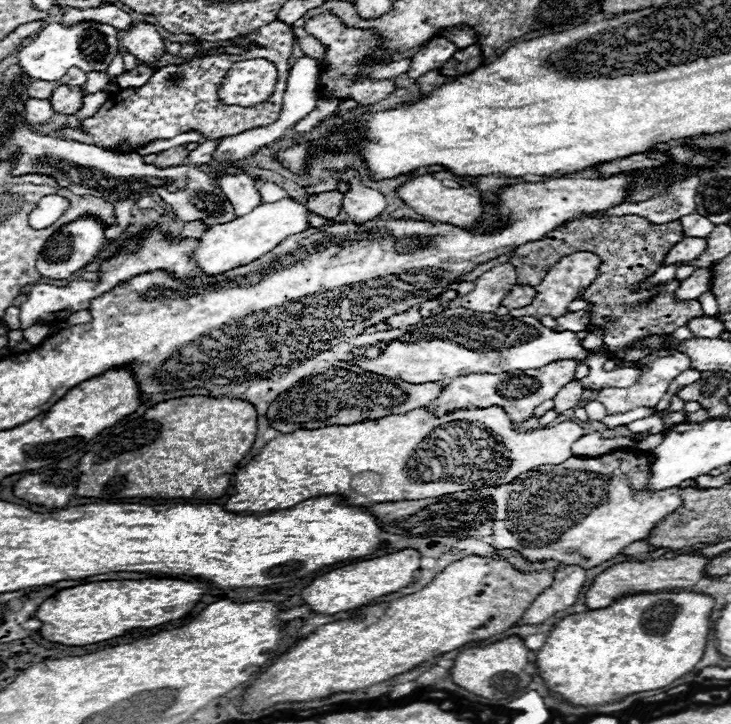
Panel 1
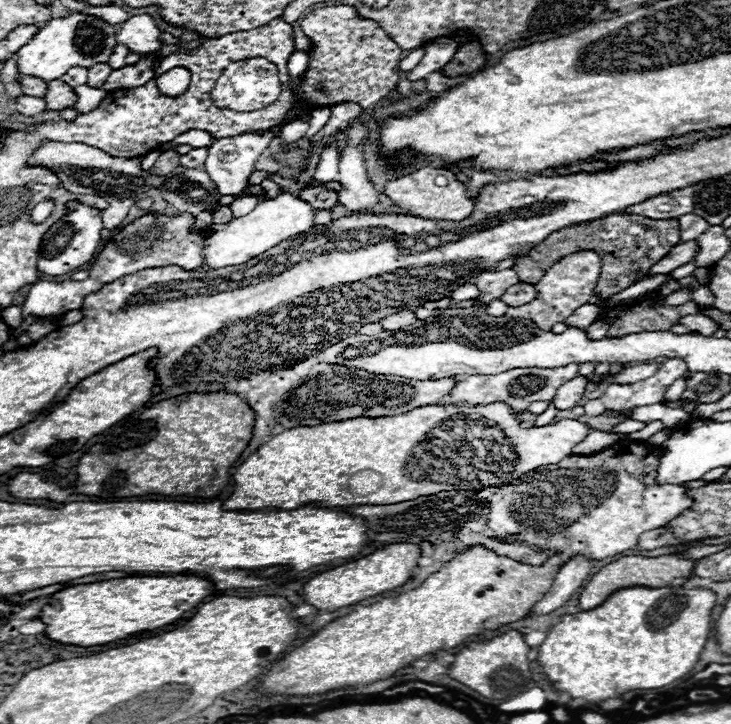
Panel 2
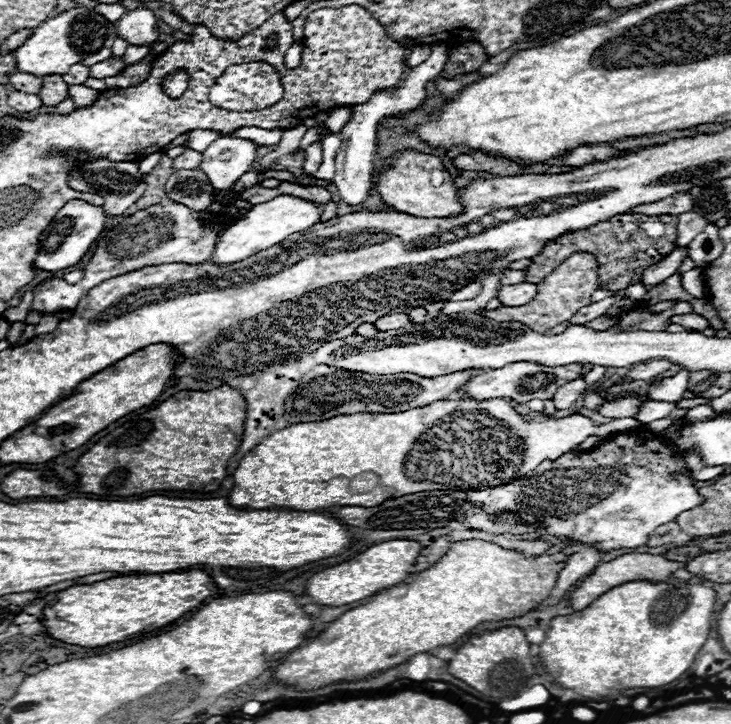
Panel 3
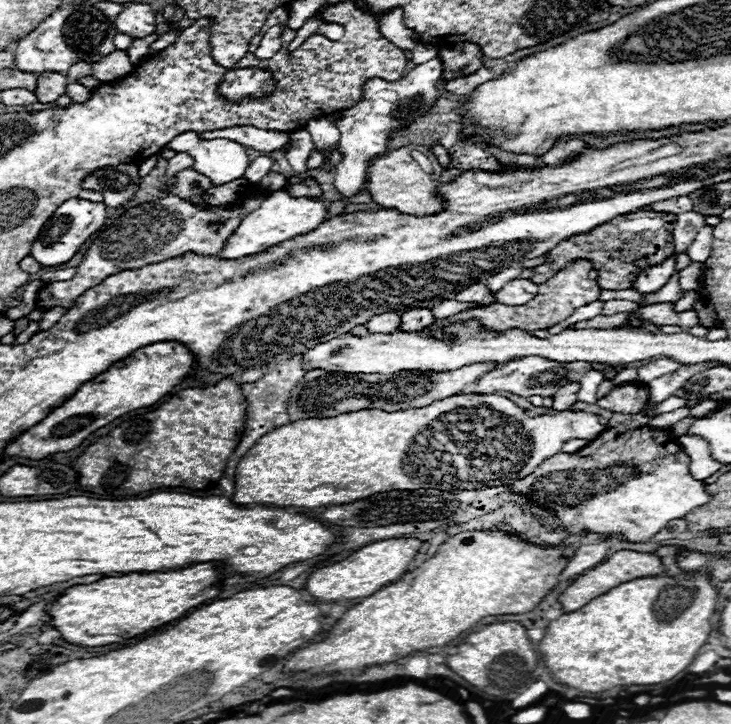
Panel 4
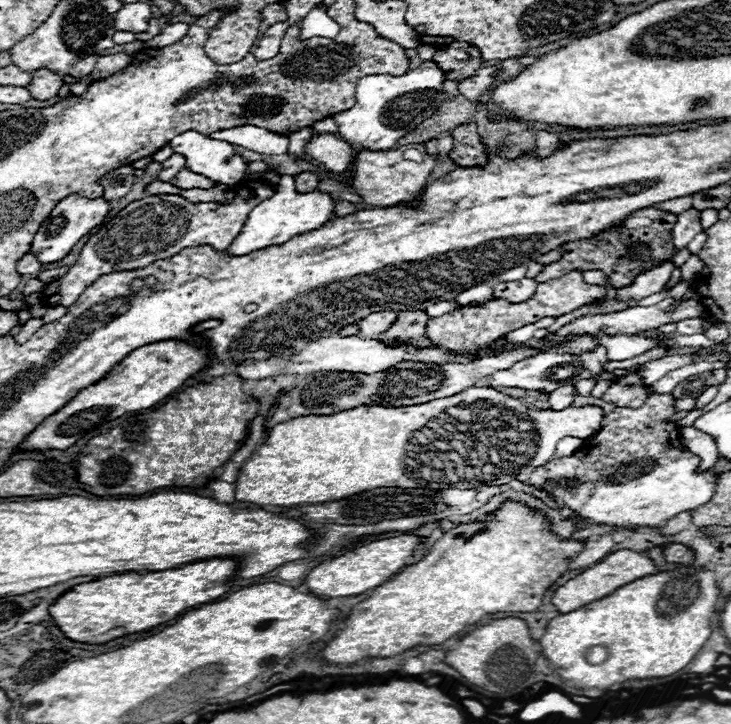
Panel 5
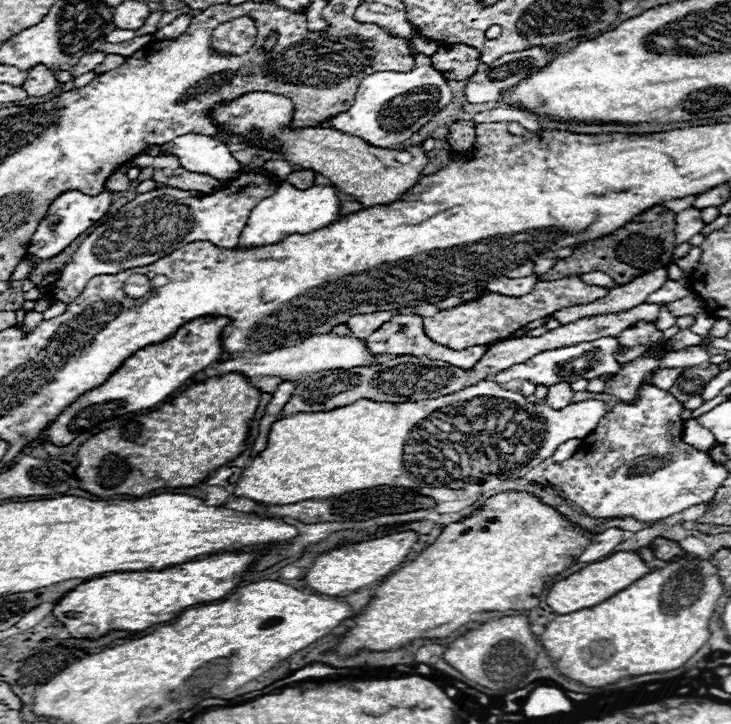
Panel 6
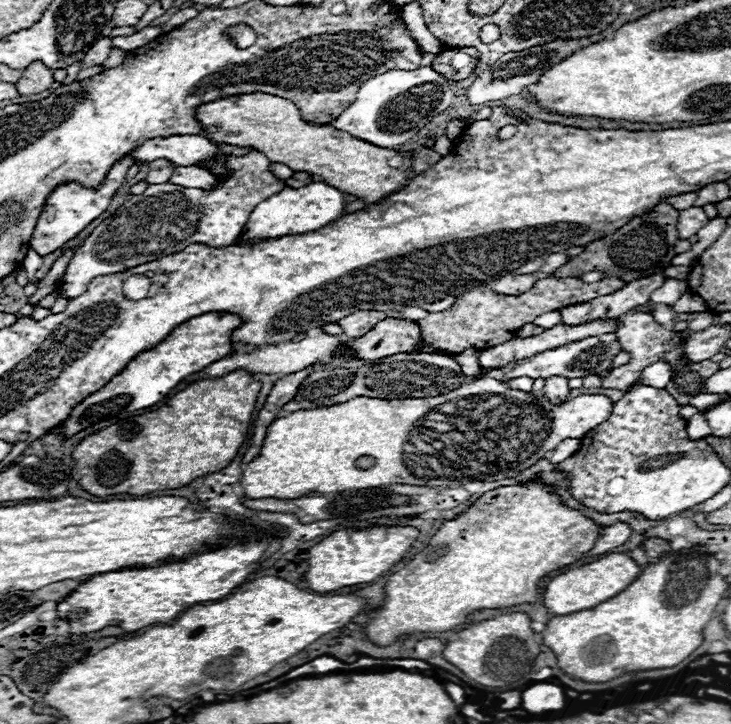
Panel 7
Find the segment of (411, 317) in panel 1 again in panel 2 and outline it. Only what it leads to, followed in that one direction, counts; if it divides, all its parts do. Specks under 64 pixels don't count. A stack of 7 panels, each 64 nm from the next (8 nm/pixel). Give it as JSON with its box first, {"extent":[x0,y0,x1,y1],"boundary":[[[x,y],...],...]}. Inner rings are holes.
{"extent":[380,310,416,330],"boundary":[[[402,310],[398,314],[390,314],[390,316],[380,320],[384,330],[402,330],[402,328],[414,324],[414,322],[416,322],[416,318],[414,318],[414,314],[410,310]]]}

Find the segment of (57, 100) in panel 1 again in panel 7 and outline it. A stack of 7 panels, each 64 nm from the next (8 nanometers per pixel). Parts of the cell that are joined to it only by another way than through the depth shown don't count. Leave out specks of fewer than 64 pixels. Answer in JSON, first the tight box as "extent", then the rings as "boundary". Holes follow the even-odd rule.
{"extent":[16,62,52,94],"boundary":[[[32,62],[32,66],[22,72],[22,80],[16,84],[16,90],[20,94],[38,94],[46,90],[52,82],[52,70],[42,62]]]}

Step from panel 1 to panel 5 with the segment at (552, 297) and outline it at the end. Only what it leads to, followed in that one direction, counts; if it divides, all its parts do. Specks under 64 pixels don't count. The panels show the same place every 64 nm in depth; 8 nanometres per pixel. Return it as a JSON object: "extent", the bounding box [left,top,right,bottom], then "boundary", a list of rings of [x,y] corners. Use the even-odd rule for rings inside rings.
{"extent":[426,270,606,350],"boundary":[[[574,270],[562,278],[556,278],[550,282],[540,282],[536,288],[536,294],[532,298],[528,298],[526,302],[512,304],[512,302],[504,302],[502,298],[492,298],[492,300],[478,304],[478,306],[462,306],[450,314],[430,318],[426,324],[426,336],[434,344],[440,344],[448,350],[468,350],[472,346],[482,346],[482,344],[494,342],[494,340],[506,336],[508,332],[518,330],[524,324],[532,324],[540,318],[562,316],[562,314],[568,314],[580,306],[594,304],[594,302],[602,300],[604,296],[606,296],[604,288],[586,284],[582,280],[582,272]]]}

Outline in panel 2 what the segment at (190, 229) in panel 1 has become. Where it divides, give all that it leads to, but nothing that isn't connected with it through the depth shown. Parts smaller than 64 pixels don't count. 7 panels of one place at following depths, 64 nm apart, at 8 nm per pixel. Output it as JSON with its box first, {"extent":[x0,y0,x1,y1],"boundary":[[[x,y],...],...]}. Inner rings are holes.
{"extent":[194,210,212,232],"boundary":[[[206,210],[206,212],[200,212],[194,220],[194,230],[200,232],[200,230],[206,230],[212,226],[212,210]]]}

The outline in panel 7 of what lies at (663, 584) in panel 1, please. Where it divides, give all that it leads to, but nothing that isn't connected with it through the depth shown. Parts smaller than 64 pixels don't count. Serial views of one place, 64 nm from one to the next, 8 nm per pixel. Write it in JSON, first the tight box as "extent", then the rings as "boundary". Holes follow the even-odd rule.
{"extent":[544,552,640,616],"boundary":[[[612,552],[612,554],[604,554],[604,558],[594,560],[590,564],[584,564],[580,568],[562,572],[554,578],[550,578],[550,582],[544,588],[544,606],[548,608],[548,612],[556,614],[556,616],[564,616],[564,614],[572,614],[578,610],[586,610],[592,608],[608,598],[612,598],[614,594],[622,592],[624,586],[628,586],[630,582],[634,582],[634,578],[640,574],[640,566],[624,552]]]}

